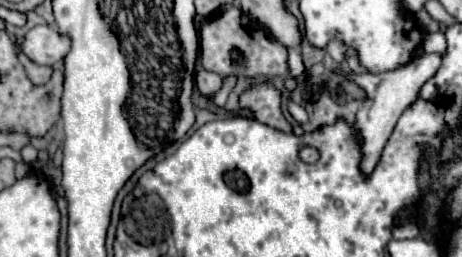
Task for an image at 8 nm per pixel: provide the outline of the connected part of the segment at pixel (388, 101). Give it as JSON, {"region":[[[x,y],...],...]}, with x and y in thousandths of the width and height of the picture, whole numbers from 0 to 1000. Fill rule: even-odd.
{"region":[[[918,210],[913,226],[896,226],[892,249],[866,257],[844,280],[766,288],[758,304],[775,335],[784,335],[797,366],[784,428],[775,428],[775,444],[771,444],[771,482],[766,482],[766,514],[779,545],[779,599],[784,599],[779,669],[784,669],[784,685],[801,685],[814,661],[827,584],[831,584],[840,537],[848,529],[848,506],[853,506],[866,444],[905,381],[909,342],[948,280],[952,241],[957,241],[957,226],[948,210]]]}

